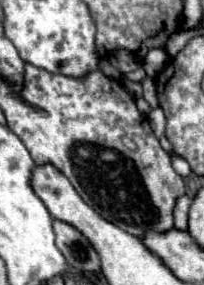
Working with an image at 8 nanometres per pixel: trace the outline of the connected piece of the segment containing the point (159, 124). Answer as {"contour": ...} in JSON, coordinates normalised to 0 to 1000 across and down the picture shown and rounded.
{"contour":[[[760,375],[740,396],[730,396],[730,425],[740,425],[740,446],[760,460],[770,481],[789,481],[809,467],[809,396],[789,375]]]}

